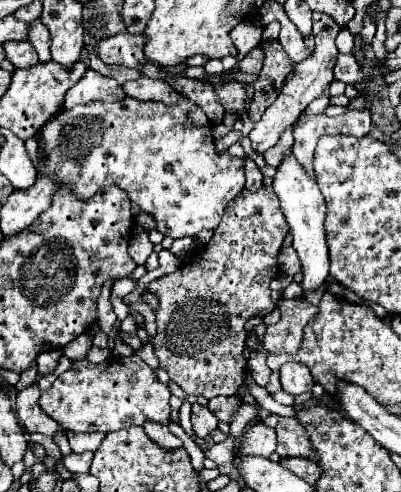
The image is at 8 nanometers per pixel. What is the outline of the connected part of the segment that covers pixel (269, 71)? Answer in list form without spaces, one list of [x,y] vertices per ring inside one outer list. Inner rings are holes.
[[[279,40],[261,42],[261,48],[265,50],[263,70],[259,72],[259,80],[253,84],[255,96],[253,96],[253,102],[249,106],[249,118],[253,122],[257,122],[263,116],[263,112],[275,102],[287,76],[295,68],[295,62],[291,62],[289,56],[283,52]]]

